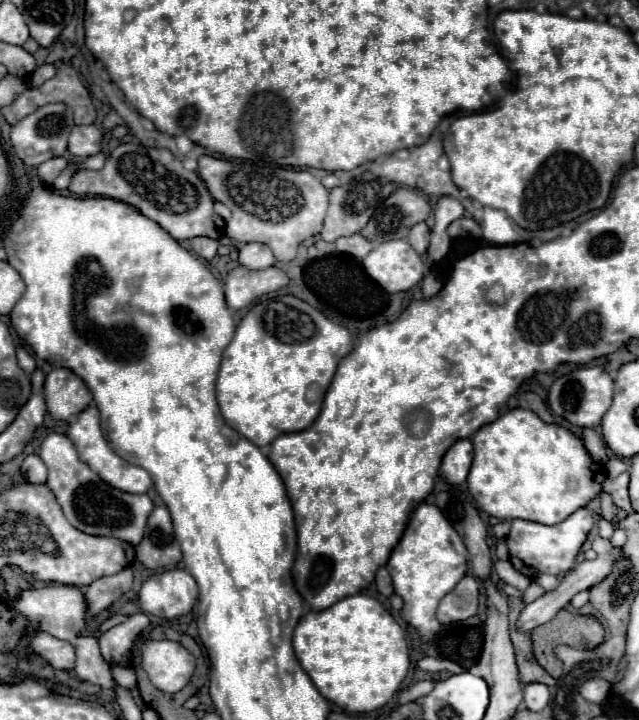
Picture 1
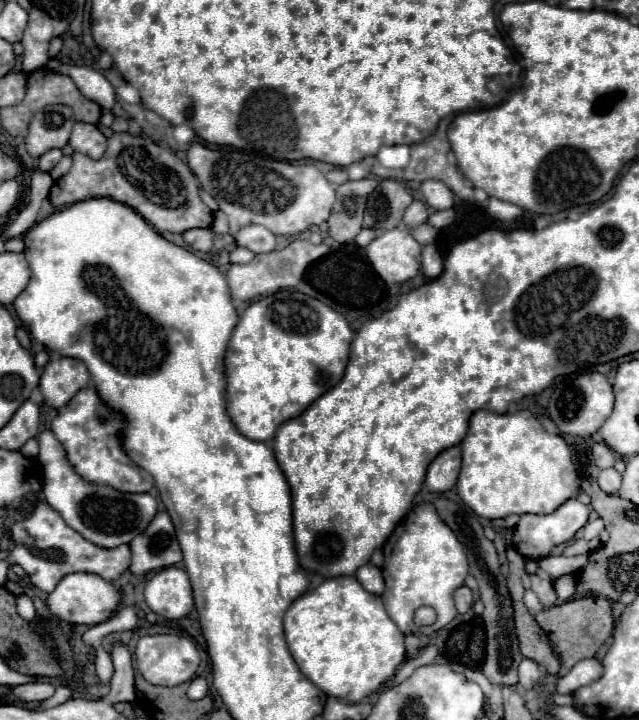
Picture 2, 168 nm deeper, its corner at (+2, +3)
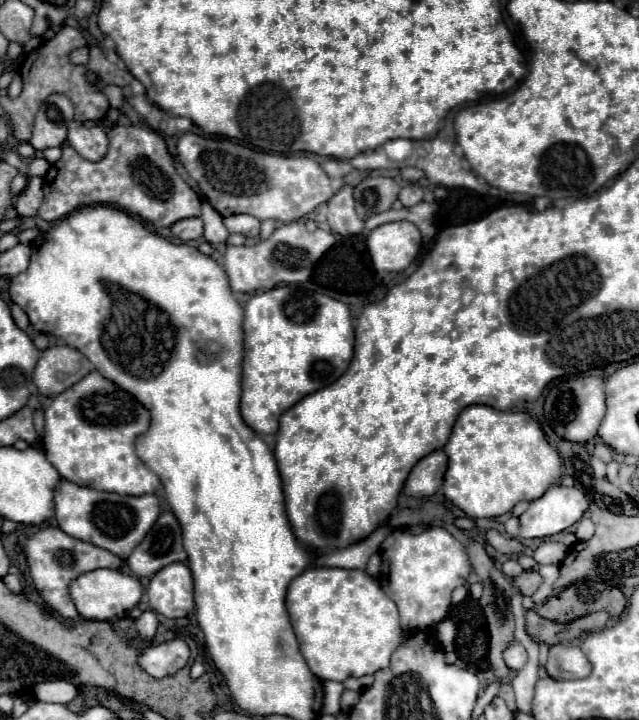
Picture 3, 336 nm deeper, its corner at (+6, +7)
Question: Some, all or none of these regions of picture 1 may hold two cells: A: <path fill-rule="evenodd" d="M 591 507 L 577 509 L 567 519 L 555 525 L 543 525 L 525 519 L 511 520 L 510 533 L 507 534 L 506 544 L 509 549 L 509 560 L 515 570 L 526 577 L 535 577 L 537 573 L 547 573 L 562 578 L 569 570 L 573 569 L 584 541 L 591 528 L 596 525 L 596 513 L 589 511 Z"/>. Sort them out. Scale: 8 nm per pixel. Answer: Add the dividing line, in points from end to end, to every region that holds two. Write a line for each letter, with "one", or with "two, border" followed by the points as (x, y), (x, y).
A: one

